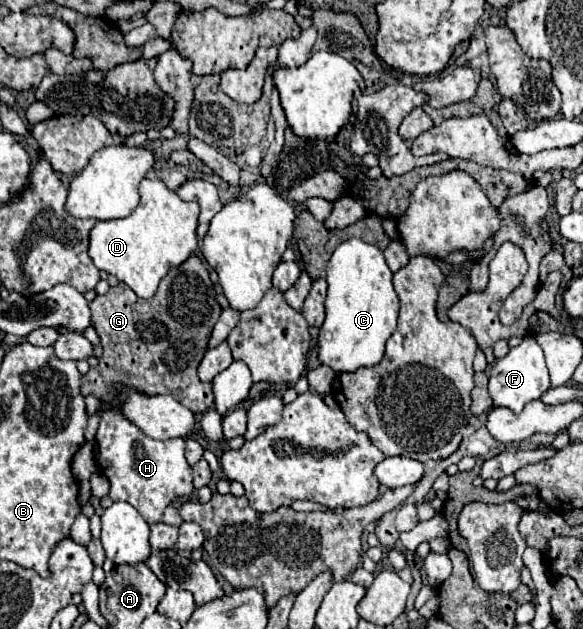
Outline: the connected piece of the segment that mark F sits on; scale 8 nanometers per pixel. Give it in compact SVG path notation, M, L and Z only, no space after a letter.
M524 337L524 341L518 347L512 347L510 353L502 359L498 359L494 363L494 367L490 369L490 397L494 401L496 407L506 407L512 409L514 413L520 413L522 407L528 401L540 399L540 395L544 391L548 391L550 387L550 375L548 375L548 367L544 363L544 353L540 349L540 345L536 345L536 341L532 341L532 337Z

